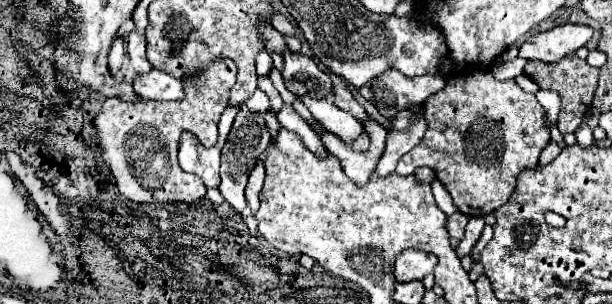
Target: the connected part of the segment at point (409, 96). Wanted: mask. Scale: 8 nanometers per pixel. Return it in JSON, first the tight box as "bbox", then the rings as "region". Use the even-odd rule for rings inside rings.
{"bbox":[358,69,446,119],"region":[[[386,69],[380,77],[364,83],[358,91],[380,111],[380,115],[394,119],[400,109],[414,103],[424,103],[430,95],[444,89],[444,85],[446,79],[442,75],[422,75],[410,79],[396,69]]]}

